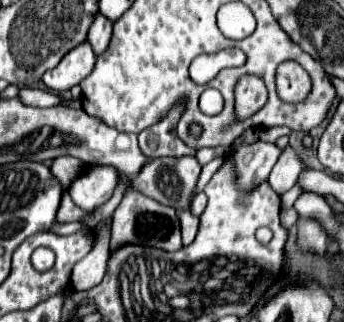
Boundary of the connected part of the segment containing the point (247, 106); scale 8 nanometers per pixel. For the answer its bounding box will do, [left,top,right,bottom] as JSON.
[237,77,267,115]

